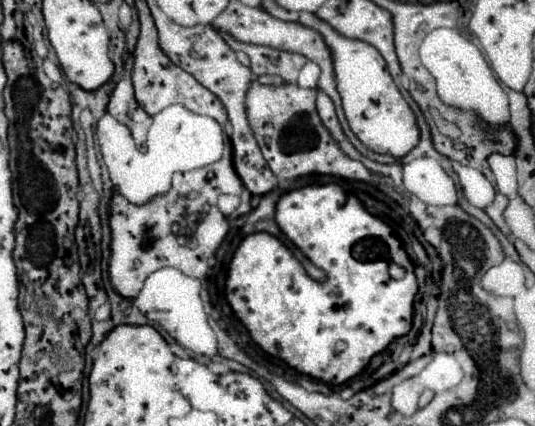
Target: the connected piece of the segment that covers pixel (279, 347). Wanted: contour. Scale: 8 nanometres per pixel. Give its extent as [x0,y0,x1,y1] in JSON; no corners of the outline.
[225,184,417,386]

